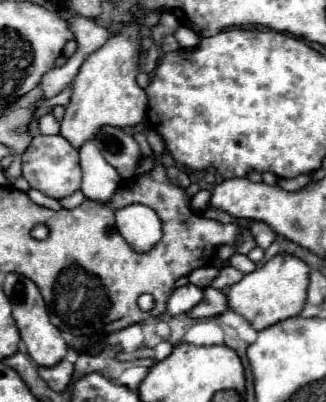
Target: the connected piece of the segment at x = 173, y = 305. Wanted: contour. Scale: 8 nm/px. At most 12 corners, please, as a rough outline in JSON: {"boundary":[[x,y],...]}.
{"boundary":[[195,284],[175,288],[167,302],[171,316],[187,314],[203,298]]}

